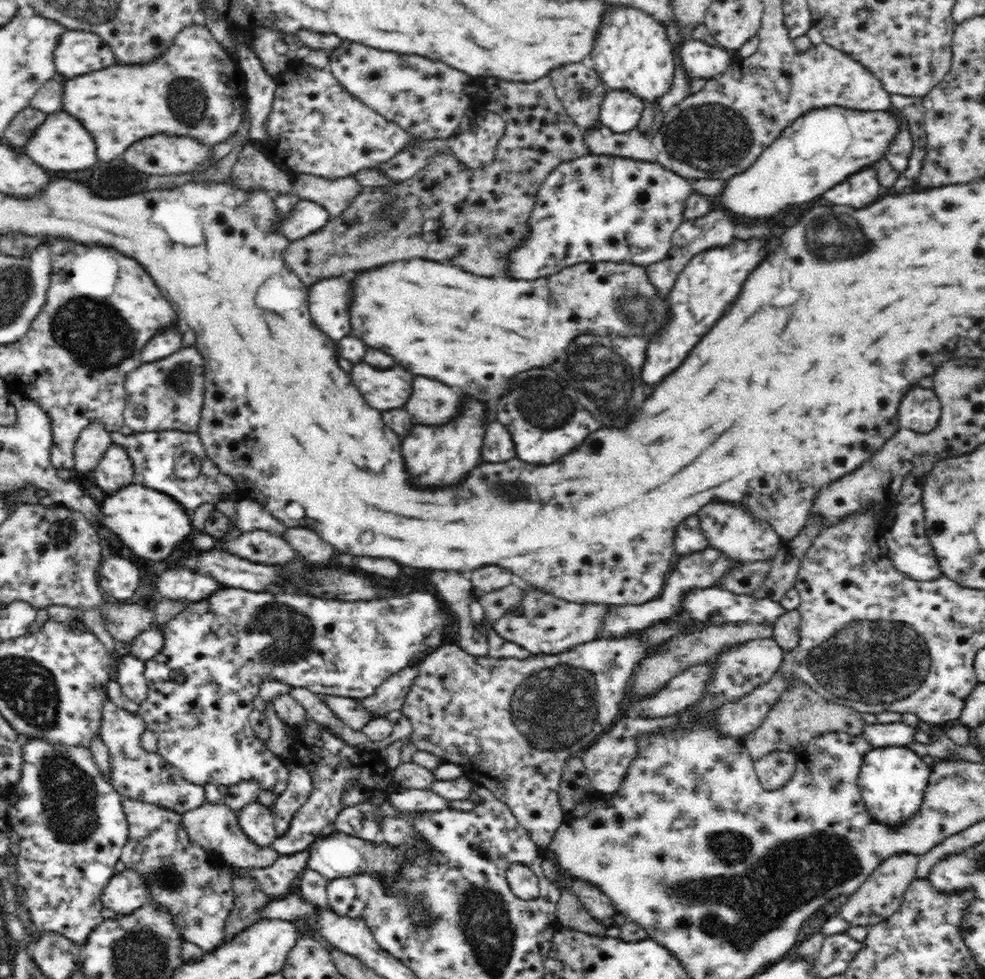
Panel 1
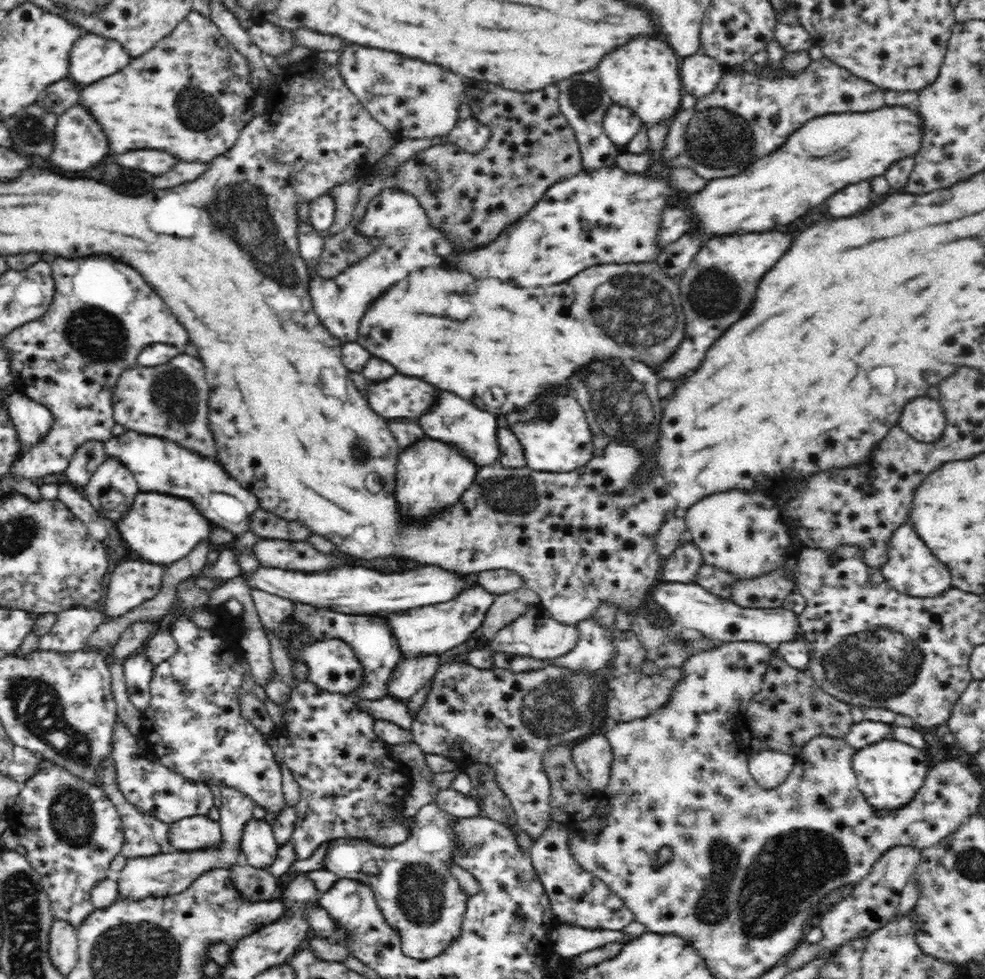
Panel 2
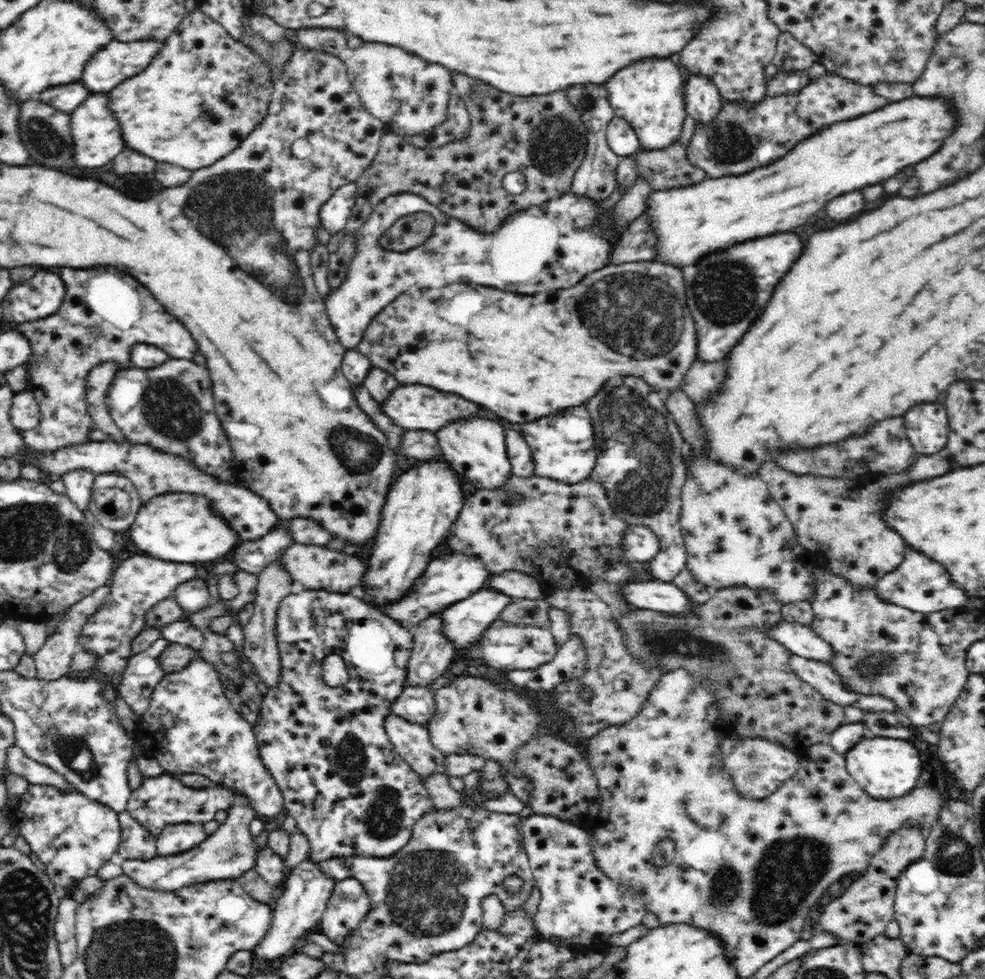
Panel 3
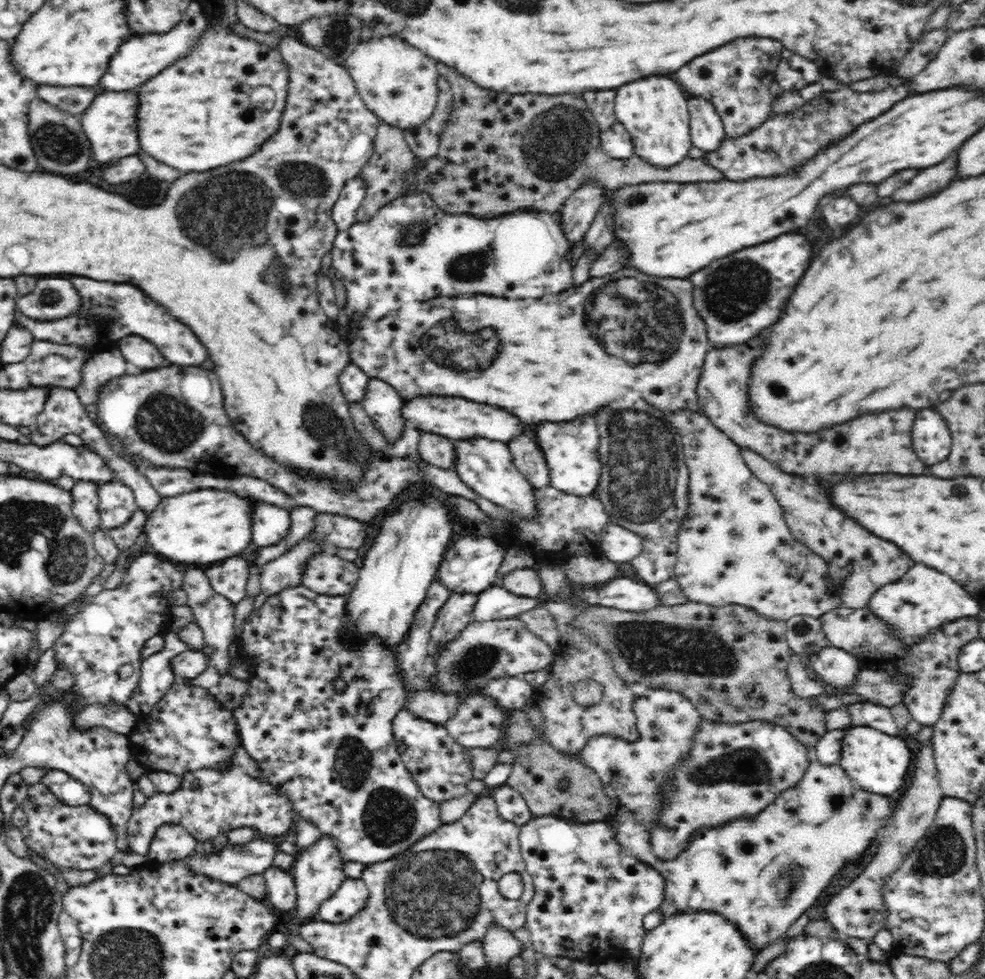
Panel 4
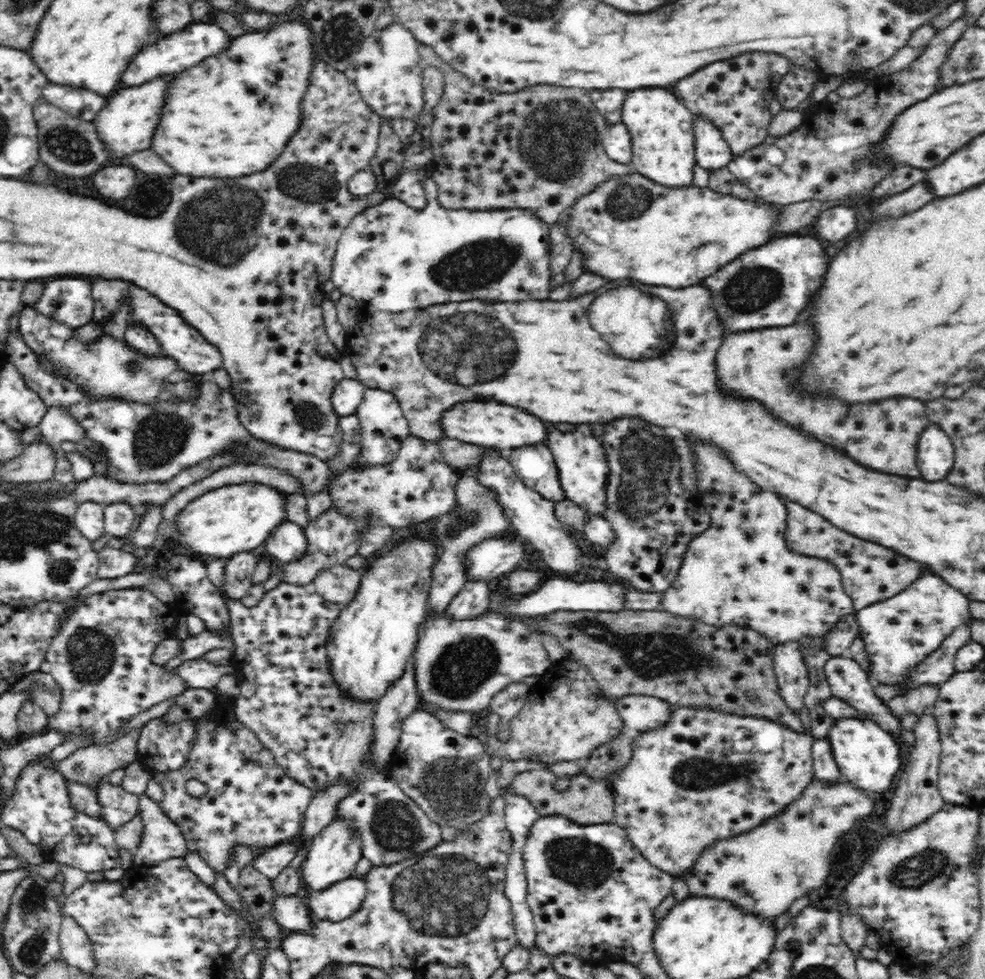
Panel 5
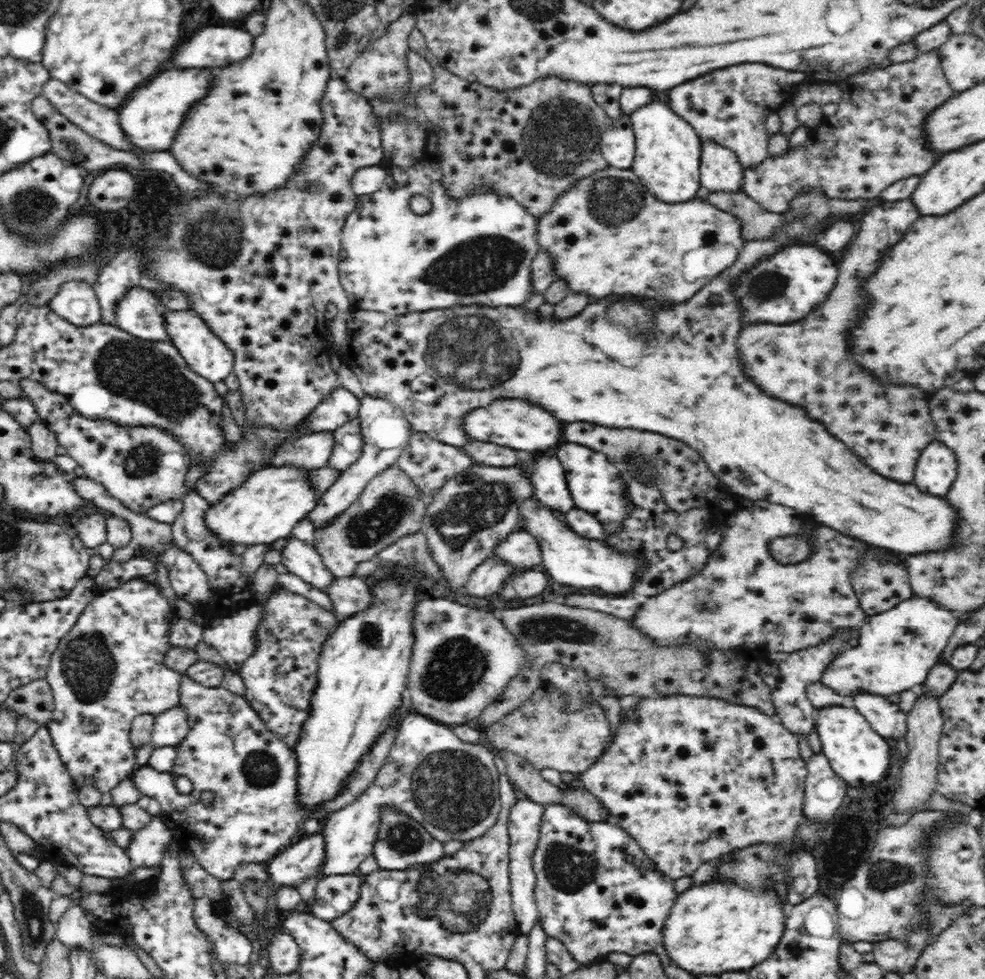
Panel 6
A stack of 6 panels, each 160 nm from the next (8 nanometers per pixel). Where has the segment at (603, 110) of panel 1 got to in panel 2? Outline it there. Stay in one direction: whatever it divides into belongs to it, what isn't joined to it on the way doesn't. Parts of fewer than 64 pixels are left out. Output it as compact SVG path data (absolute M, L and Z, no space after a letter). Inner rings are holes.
M612 103L605 110L602 123L608 138L622 152L626 151L627 144L642 128L638 115L632 113L628 107L616 105L616 103Z

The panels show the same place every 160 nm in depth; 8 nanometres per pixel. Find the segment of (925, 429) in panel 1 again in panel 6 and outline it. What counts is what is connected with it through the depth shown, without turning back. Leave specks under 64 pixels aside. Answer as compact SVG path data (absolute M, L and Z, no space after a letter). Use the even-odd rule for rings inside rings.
M934 440L922 450L913 482L920 490L946 496L957 477L957 459L951 448Z

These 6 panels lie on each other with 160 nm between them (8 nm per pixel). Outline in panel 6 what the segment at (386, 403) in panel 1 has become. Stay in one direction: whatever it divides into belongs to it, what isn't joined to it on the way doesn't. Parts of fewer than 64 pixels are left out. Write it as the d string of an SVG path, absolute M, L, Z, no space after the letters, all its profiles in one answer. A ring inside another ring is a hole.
M502 400L502 402L492 402L489 406L472 410L468 416L464 417L465 434L474 441L488 442L527 454L538 454L540 450L558 446L560 442L560 422L552 418L552 414L544 414L540 406L528 406L528 402L516 402L512 400Z

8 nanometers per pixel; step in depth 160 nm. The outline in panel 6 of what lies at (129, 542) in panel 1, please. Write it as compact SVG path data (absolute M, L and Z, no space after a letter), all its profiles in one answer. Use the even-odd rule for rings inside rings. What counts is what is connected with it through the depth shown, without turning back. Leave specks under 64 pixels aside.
M284 464L284 466L268 466L265 469L251 474L237 489L224 494L218 502L209 505L205 512L205 522L208 530L223 544L270 544L280 538L291 536L292 529L296 528L310 511L318 504L319 495L313 489L310 480L311 472L307 468Z

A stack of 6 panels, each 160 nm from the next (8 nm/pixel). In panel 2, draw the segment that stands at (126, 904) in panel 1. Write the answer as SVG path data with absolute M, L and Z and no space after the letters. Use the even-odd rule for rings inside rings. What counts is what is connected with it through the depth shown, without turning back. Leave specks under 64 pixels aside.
M218 786L221 800L224 802L219 808L220 842L211 848L194 851L166 852L148 857L128 858L126 866L118 876L119 897L132 899L132 901L144 901L149 897L164 897L179 894L187 890L200 876L208 874L209 871L224 867L232 870L238 863L241 850L241 834L245 824L252 818L252 810L255 804L248 795L228 786Z

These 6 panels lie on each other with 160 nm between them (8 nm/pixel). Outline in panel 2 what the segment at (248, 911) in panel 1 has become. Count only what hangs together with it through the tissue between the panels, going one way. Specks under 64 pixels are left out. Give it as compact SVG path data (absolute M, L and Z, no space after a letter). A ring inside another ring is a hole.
M234 866L229 870L235 889L244 899L254 902L268 902L280 893L280 882L267 870L252 866Z

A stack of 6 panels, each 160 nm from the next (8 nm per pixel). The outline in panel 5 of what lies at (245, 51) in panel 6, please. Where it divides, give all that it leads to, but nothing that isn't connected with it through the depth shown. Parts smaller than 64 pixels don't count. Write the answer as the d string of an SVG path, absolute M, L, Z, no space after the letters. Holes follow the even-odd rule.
M211 21L192 22L188 26L173 32L170 36L162 38L154 46L148 46L140 50L128 60L127 69L122 75L122 84L126 86L140 86L144 82L152 81L152 78L177 74L184 69L193 67L196 63L204 61L218 53L223 53L228 47L232 46L234 37L223 28L220 28Z

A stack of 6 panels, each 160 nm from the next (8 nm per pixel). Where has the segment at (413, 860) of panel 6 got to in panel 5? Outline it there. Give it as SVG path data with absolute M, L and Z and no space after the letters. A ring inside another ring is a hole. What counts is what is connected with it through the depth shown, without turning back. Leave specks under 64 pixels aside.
M282 582L277 587L266 591L266 594L256 606L248 608L244 606L241 601L234 600L228 596L224 596L224 605L226 605L226 609L228 609L228 617L230 617L231 620L231 635L233 636L235 644L232 664L240 679L241 688L240 694L234 698L234 719L241 721L247 726L247 728L255 734L260 744L264 746L264 749L272 752L274 761L283 768L284 773L287 774L288 777L292 777L293 780L307 786L307 788L316 789L316 792L318 792L320 789L324 789L326 786L331 785L332 782L339 781L340 778L347 778L347 780L356 782L356 790L352 790L352 793L348 794L346 798L339 802L339 805L336 806L336 816L334 817L352 818L353 824L355 824L357 832L359 832L361 854L363 854L374 867L394 866L394 864L402 862L402 859L407 859L418 853L425 853L432 847L439 845L443 840L441 838L440 824L430 821L427 814L424 813L424 810L416 805L414 799L411 799L408 795L400 791L400 787L396 785L395 778L392 778L391 774L389 774L389 764L387 766L380 766L380 770L376 770L375 766L367 766L367 762L364 762L364 758L367 758L368 746L371 746L372 718L374 718L376 703L356 701L356 699L344 695L340 687L334 682L334 677L332 677L332 673L330 673L330 662L327 660L327 641L330 637L330 630L336 618L340 616L342 606L338 605L338 603L324 600L324 597L321 597L318 593L309 594L304 589L303 585L292 585L286 582Z

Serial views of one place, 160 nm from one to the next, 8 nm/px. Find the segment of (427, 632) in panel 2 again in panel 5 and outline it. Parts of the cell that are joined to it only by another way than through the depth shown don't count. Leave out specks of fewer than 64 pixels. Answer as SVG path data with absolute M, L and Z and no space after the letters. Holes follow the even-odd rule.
M548 580L542 588L536 589L530 596L524 596L518 602L504 602L502 596L491 594L490 608L500 608L512 614L522 614L530 618L537 615L546 615L558 610L562 611L592 611L592 612L618 612L624 609L624 586L622 584L606 584L606 582L584 582L576 584L570 580Z

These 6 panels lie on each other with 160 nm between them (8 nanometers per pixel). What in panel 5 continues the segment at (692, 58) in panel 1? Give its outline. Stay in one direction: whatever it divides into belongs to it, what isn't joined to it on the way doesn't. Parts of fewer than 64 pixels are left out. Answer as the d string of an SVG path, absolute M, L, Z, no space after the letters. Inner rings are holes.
M694 118L693 134L695 142L695 160L700 168L710 174L727 168L733 158L733 152L722 137L720 129L708 118Z

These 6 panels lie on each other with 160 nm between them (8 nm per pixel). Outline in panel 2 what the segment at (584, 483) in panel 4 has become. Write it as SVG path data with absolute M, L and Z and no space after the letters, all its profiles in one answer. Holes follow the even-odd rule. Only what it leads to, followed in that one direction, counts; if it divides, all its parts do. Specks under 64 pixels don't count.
M544 396L536 400L530 408L526 408L522 414L508 414L506 420L508 428L518 436L527 466L532 470L567 473L592 460L592 434L588 430L582 406L572 396Z

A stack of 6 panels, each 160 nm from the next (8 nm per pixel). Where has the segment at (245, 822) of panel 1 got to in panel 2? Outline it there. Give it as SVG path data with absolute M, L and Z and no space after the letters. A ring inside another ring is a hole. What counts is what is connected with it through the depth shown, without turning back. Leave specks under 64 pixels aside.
M252 817L241 834L241 850L248 865L260 870L270 870L279 849L274 838L271 819L256 820Z

